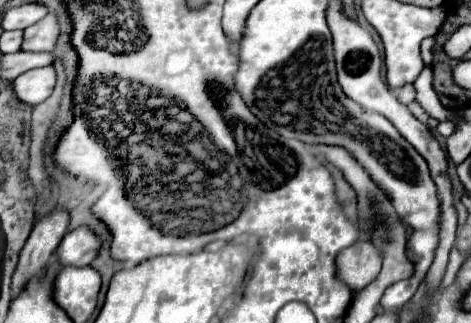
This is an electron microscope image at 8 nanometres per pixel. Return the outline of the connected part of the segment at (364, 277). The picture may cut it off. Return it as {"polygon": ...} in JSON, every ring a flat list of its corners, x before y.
{"polygon":[[358,240,336,256,336,276,352,290,352,296,366,288,378,276,380,268,382,258,368,240]]}

